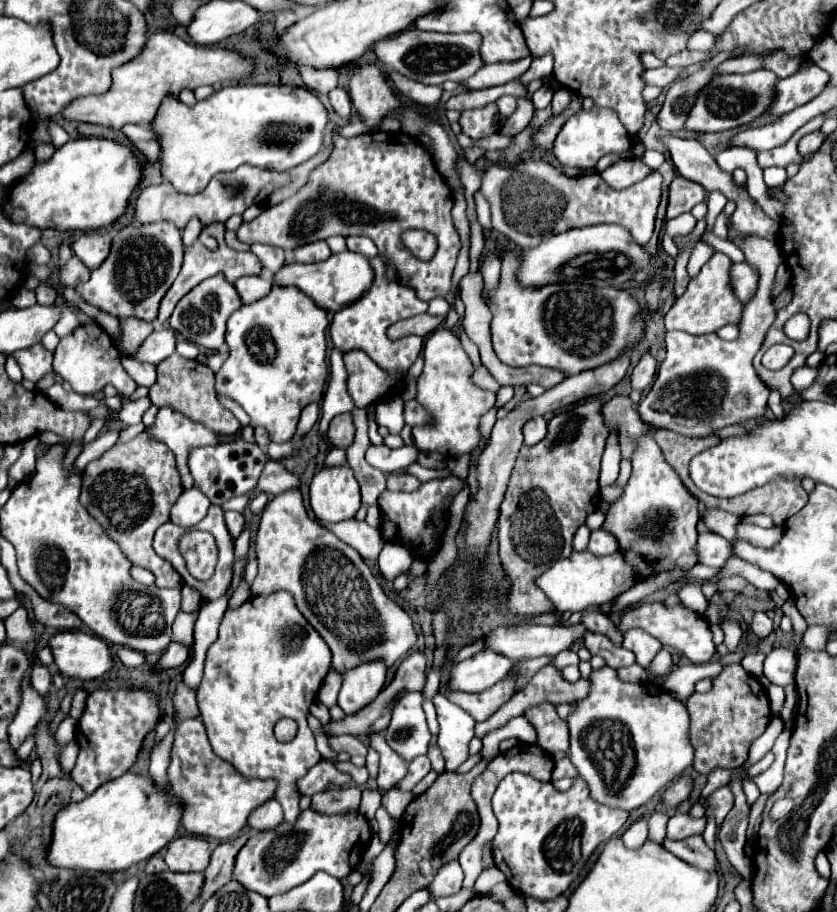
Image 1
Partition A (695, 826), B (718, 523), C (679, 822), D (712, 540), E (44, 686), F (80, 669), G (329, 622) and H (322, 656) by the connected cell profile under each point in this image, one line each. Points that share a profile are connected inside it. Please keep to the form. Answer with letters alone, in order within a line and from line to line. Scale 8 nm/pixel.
A C
B
D
E
F
G
H

